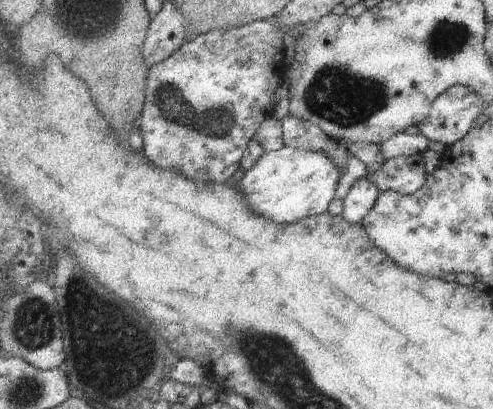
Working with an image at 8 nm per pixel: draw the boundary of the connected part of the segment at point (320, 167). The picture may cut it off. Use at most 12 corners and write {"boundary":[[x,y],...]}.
{"boundary":[[318,150],[265,152],[233,182],[266,219],[328,211],[338,167]]}

